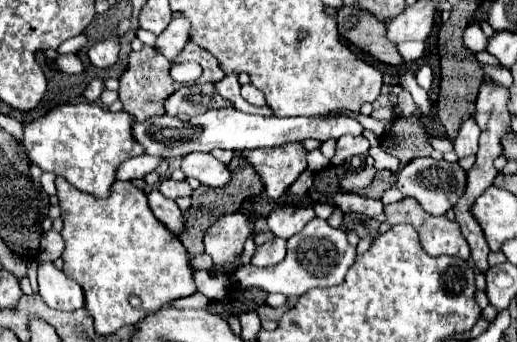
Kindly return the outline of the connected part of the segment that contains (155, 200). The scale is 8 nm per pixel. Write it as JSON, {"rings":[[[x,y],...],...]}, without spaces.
{"rings":[[[157,189],[147,193],[147,201],[149,207],[153,211],[153,215],[175,235],[181,233],[183,229],[183,217],[181,217],[181,209],[177,207],[177,203],[165,195],[161,195]]]}

